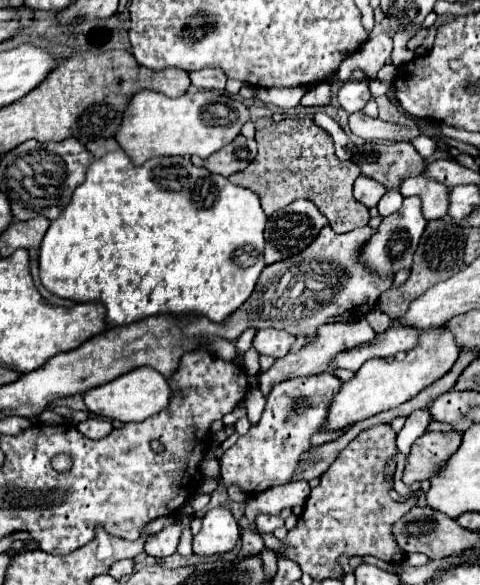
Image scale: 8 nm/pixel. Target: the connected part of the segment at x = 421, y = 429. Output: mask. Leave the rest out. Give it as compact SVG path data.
M426 408L424 410L416 410L406 418L406 424L404 424L404 428L400 430L400 434L396 438L396 446L404 454L406 461L410 453L410 446L414 444L414 440L418 436L422 436L426 432L426 426L428 426L430 420L432 418L430 418L430 412Z

